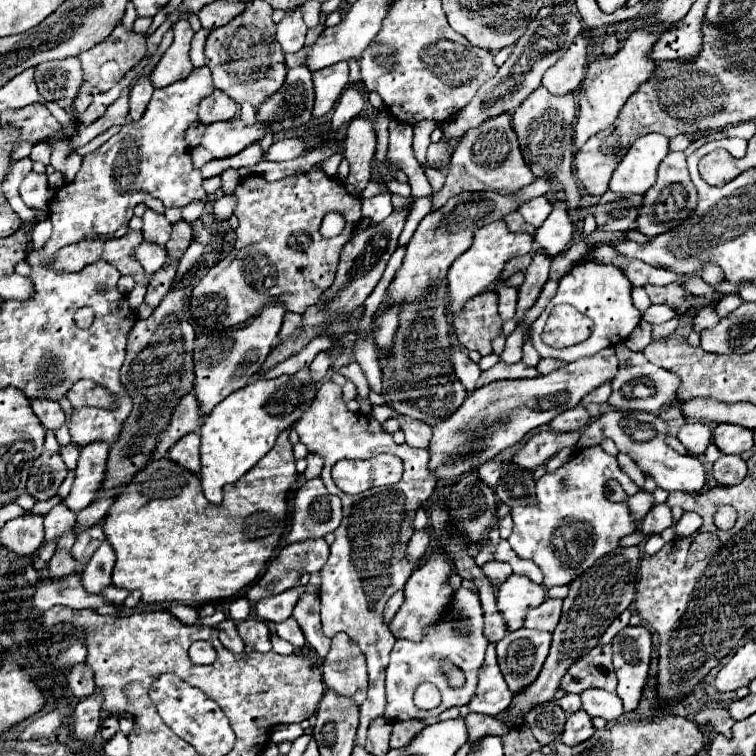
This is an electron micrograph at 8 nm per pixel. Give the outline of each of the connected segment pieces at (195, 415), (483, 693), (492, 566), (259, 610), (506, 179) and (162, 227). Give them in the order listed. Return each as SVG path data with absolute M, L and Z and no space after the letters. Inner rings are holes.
M184 394L170 416L170 426L158 436L158 446L154 448L154 454L148 462L166 458L170 446L178 442L182 436L190 432L198 432L202 426L202 414L198 410L198 402L194 400L194 394Z
M489 643L485 653L484 663L478 673L476 692L468 707L471 712L498 716L508 710L512 704L512 696L498 666L496 644Z
M492 560L492 562L484 564L484 566L482 566L482 572L484 572L486 578L492 580L492 582L504 582L504 580L512 574L510 564L506 564L506 562L498 562L498 560Z
M302 586L286 590L282 594L278 594L278 596L270 596L270 598L260 600L256 604L256 616L262 618L262 620L268 620L268 622L274 622L274 624L284 622L286 618L292 616L298 594L302 594Z
M500 114L498 118L492 118L490 122L478 126L478 130L470 130L470 134L462 138L458 150L452 154L452 160L448 164L448 176L444 188L440 192L434 192L432 196L432 210L442 208L448 202L448 198L458 196L462 192L494 190L500 194L510 194L524 188L532 180L534 174L522 158L514 128L510 124L510 114Z
M146 210L146 214L142 216L142 220L144 220L142 234L144 234L144 240L146 240L146 242L164 246L164 244L170 240L172 224L170 224L162 214L156 214L156 212L152 212L152 210Z

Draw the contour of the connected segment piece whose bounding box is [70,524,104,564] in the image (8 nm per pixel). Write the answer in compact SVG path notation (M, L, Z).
M96 524L96 526L90 526L90 528L86 528L84 532L80 532L78 534L78 538L76 538L76 544L72 546L72 556L80 562L80 564L86 564L86 562L90 562L90 558L92 558L92 554L98 550L98 546L104 542L104 530L102 530L102 526L100 524Z

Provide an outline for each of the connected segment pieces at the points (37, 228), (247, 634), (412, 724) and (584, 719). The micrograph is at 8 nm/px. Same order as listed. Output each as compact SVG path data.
M49 217L43 220L48 221L38 221L32 230L31 243L35 250L40 250L40 248L50 239L52 234L52 223Z
M246 618L246 620L238 622L238 634L246 646L252 646L258 652L270 652L272 650L270 630L262 620Z
M406 720L406 722L394 722L392 736L390 736L390 748L402 748L408 746L408 742L424 728L422 720Z
M580 710L578 714L570 714L570 716L568 716L566 728L564 728L564 732L562 732L562 742L564 742L566 746L576 746L576 744L588 740L590 734L594 734L594 732L596 732L596 730L594 730L594 726L592 726L590 716L588 716L584 710Z

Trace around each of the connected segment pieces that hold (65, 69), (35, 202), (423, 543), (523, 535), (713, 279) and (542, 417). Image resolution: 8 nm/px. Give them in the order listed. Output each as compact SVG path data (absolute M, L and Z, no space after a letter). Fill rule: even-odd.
M66 58L38 64L34 82L48 102L56 102L60 108L68 110L82 86L80 62L78 58Z
M30 172L20 186L20 196L28 208L46 212L50 206L50 198L52 198L50 188L48 188L48 176Z
M416 530L410 544L408 544L408 560L416 560L416 558L422 558L426 554L430 546L430 532L428 530Z
M600 446L584 448L556 472L548 472L538 480L538 506L512 508L514 528L508 542L520 558L532 560L542 570L546 588L570 584L598 558L612 552L624 536L636 532L638 522L632 518L628 504L616 504L604 496L604 484L610 478L618 480L628 496L640 490L628 474L618 468L614 456L606 454Z
M706 266L706 268L700 272L700 276L702 276L704 282L708 282L708 284L712 284L712 286L716 286L716 284L720 284L720 282L724 280L724 274L722 274L720 266Z
M610 346L594 356L564 364L546 376L532 380L500 380L474 390L450 418L433 427L428 468L438 474L440 482L450 482L470 470L476 470L504 448L518 444L530 430L548 426L560 412L578 406L588 392L614 378L616 370L618 362L614 348Z

